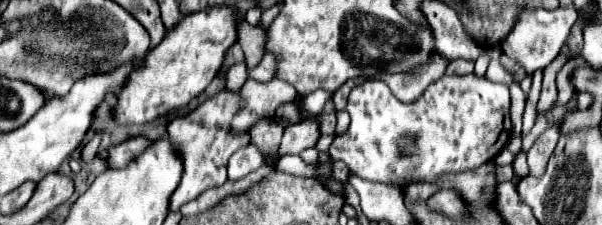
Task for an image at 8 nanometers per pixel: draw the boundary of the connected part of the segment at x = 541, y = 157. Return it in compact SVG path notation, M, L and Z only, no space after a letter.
M555 124L553 128L545 130L539 140L531 146L531 150L527 152L527 162L529 162L529 176L541 178L545 174L547 160L559 140L559 124Z

